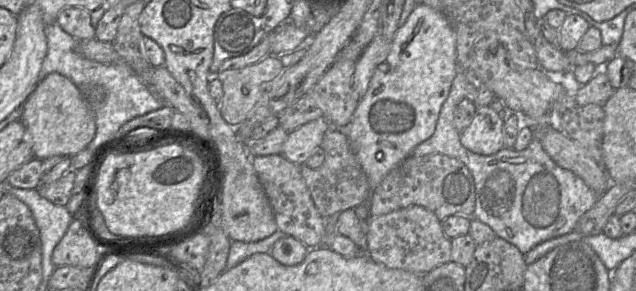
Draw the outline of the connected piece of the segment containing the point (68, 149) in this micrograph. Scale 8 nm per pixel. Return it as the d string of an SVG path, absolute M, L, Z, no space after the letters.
M50 73L38 82L22 106L20 120L27 133L34 158L74 156L93 140L96 121L93 110L77 86L59 73Z

